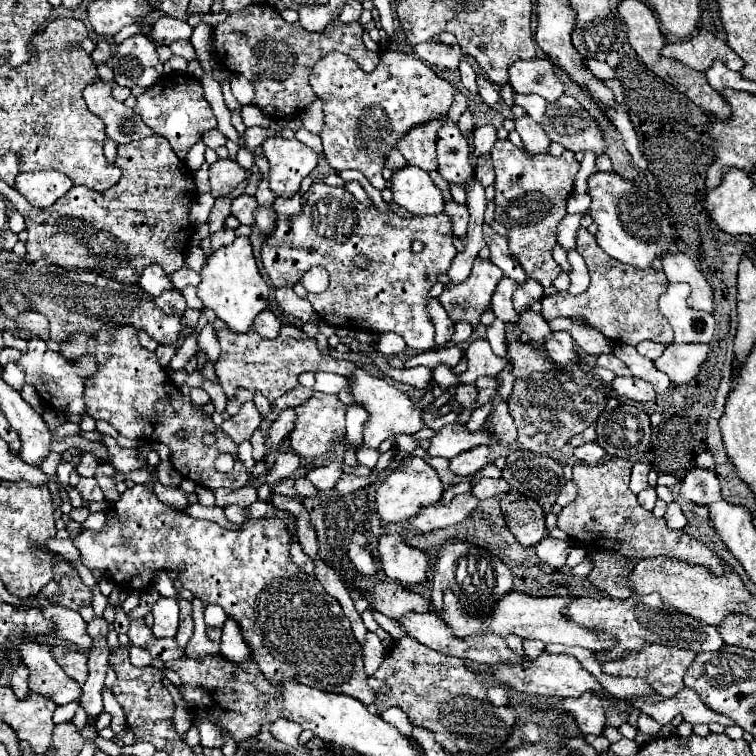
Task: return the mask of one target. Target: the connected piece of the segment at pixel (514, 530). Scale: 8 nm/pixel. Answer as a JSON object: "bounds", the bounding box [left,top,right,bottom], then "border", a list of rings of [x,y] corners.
{"bounds":[501,490,547,548],"border":[[[509,490],[505,498],[501,498],[501,512],[507,522],[507,528],[521,546],[533,548],[547,536],[545,514],[533,498]]]}

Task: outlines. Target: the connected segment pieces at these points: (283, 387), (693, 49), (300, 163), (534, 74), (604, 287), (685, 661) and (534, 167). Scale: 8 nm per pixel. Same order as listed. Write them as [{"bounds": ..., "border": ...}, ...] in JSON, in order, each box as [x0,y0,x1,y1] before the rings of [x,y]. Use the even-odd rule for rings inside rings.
[{"bounds":[215,326,355,400],"border":[[[283,326],[277,340],[261,338],[257,332],[251,334],[235,334],[229,328],[223,328],[217,332],[217,340],[221,344],[221,356],[215,362],[217,378],[225,390],[225,396],[229,400],[235,398],[237,388],[251,390],[253,394],[261,392],[267,400],[281,398],[291,388],[295,388],[299,382],[299,374],[313,370],[313,372],[335,372],[343,376],[351,376],[355,372],[355,364],[349,360],[337,360],[329,354],[323,354],[317,348],[315,338],[309,338],[303,330],[295,326]]]},{"bounds":[661,32,745,72],"border":[[[699,32],[697,36],[687,36],[679,42],[669,42],[663,46],[661,54],[667,58],[675,58],[701,72],[705,72],[715,60],[721,60],[731,70],[741,70],[745,66],[743,58],[739,58],[723,40],[715,38],[711,32]]]},{"bounds":[263,138,319,198],"border":[[[267,138],[263,142],[263,156],[269,160],[269,188],[275,196],[293,198],[299,192],[301,180],[317,166],[319,154],[311,152],[297,138]]]},{"bounds":[509,58,565,102],"border":[[[549,58],[519,60],[509,66],[509,84],[517,94],[539,94],[547,102],[555,102],[565,88],[559,72]]]},{"bounds":[541,228,673,346],"border":[[[581,228],[577,234],[577,250],[585,258],[587,268],[593,270],[593,280],[583,294],[569,294],[557,292],[552,296],[545,296],[541,300],[541,316],[549,322],[553,318],[581,318],[589,326],[603,332],[609,340],[617,344],[631,344],[637,346],[643,340],[671,344],[673,328],[667,318],[659,312],[657,300],[667,290],[667,278],[663,272],[657,270],[635,270],[633,266],[621,264],[615,258],[607,256],[599,250],[595,236]]]},{"bounds":[601,644,695,698],"border":[[[645,644],[641,650],[637,652],[627,652],[623,658],[613,660],[613,662],[605,662],[601,668],[605,674],[609,676],[633,676],[633,678],[643,678],[647,680],[661,696],[665,698],[673,698],[677,692],[681,692],[685,688],[683,684],[683,676],[687,672],[687,668],[691,666],[691,662],[695,660],[695,652],[691,650],[681,650],[681,648],[671,648],[671,646],[663,646],[663,644]]]},{"bounds":[491,140,579,288],"border":[[[497,140],[491,158],[495,166],[495,220],[509,230],[509,250],[523,266],[525,274],[547,288],[561,272],[551,250],[557,224],[567,214],[565,204],[573,194],[573,180],[579,162],[569,150],[559,158],[549,154],[531,156],[509,140]]]}]

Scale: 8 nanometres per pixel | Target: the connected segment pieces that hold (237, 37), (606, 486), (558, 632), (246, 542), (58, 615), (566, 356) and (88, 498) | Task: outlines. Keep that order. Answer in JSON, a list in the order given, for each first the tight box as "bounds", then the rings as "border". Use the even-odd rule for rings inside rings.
[{"bounds":[213,4,381,120],"border":[[[249,4],[243,10],[231,12],[225,22],[213,28],[217,60],[221,60],[227,70],[247,76],[247,80],[255,86],[255,104],[273,120],[301,114],[311,102],[315,102],[315,92],[309,86],[309,74],[329,52],[343,52],[355,58],[365,72],[373,72],[381,54],[367,50],[361,34],[363,26],[359,22],[343,24],[338,17],[319,34],[307,32],[299,22],[285,22],[269,4]]]},{"bounds":[559,458,725,576],"border":[[[609,458],[595,466],[575,464],[573,482],[577,484],[577,498],[559,512],[559,528],[569,534],[571,540],[585,542],[585,546],[619,552],[625,558],[641,560],[651,556],[665,556],[687,562],[691,566],[705,566],[711,574],[723,576],[725,562],[717,556],[715,550],[711,550],[701,540],[685,534],[683,530],[667,528],[665,520],[655,518],[649,510],[639,506],[637,494],[629,490],[631,466],[633,464],[629,460],[621,458]]]},{"bounds":[443,592,613,650],"border":[[[447,592],[445,598],[445,612],[443,612],[443,620],[455,630],[455,634],[461,636],[471,636],[471,634],[485,634],[485,632],[495,632],[499,636],[505,634],[517,634],[521,638],[531,638],[531,640],[541,640],[545,644],[549,642],[561,642],[565,646],[581,646],[587,650],[609,650],[613,646],[613,638],[609,638],[609,634],[593,634],[589,630],[583,630],[581,626],[575,626],[575,622],[567,620],[563,616],[563,608],[569,602],[569,596],[565,598],[533,598],[521,592],[509,592],[507,596],[501,598],[501,602],[497,602],[491,610],[491,614],[487,618],[471,618],[465,614],[465,610],[461,608],[459,600],[455,598],[455,594]]]},{"bounds":[73,484,377,702],"border":[[[137,484],[125,490],[119,502],[109,508],[107,524],[101,532],[81,530],[79,536],[73,538],[73,544],[81,552],[81,562],[89,570],[97,568],[117,584],[137,590],[148,589],[158,570],[176,570],[179,564],[183,564],[183,570],[177,570],[183,588],[191,590],[203,606],[221,606],[227,618],[239,624],[245,644],[251,648],[255,662],[271,686],[279,688],[279,680],[323,680],[323,688],[329,688],[329,692],[347,694],[347,690],[353,688],[353,696],[373,696],[373,702],[377,700],[375,692],[367,684],[363,652],[351,632],[349,620],[345,618],[339,602],[325,592],[321,582],[293,564],[289,556],[289,534],[281,520],[251,518],[241,526],[241,530],[227,530],[217,522],[195,520],[181,514],[173,506],[163,504],[149,486]]]},{"bounds":[39,600,93,650],"border":[[[43,600],[39,602],[39,608],[43,610],[45,618],[57,624],[57,632],[55,632],[57,638],[65,638],[83,650],[93,650],[93,638],[89,636],[87,624],[79,612],[63,606],[51,606],[49,602]]]},{"bounds":[545,332,579,368],"border":[[[557,332],[555,338],[551,338],[551,342],[547,342],[545,350],[549,352],[551,360],[557,366],[563,366],[563,368],[567,368],[569,362],[579,360],[579,354],[573,348],[573,340],[571,340],[571,336],[567,332]]]},{"bounds":[77,478,105,502],"border":[[[81,478],[77,484],[77,490],[85,502],[103,502],[105,500],[95,478]]]}]

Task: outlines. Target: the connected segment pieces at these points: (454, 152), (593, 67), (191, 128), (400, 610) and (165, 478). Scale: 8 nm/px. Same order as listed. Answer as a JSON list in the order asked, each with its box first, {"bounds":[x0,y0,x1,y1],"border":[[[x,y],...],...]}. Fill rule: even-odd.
[{"bounds":[437,120,473,188],"border":[[[445,120],[437,138],[439,174],[455,186],[467,188],[473,182],[473,168],[469,160],[469,144],[457,124]]]},{"bounds":[587,60,615,80],"border":[[[589,60],[587,62],[587,68],[591,70],[591,74],[599,80],[611,80],[615,78],[615,70],[610,66],[607,66],[605,62],[599,62],[599,60]]]},{"bounds":[133,74,217,160],"border":[[[167,74],[165,78],[161,78],[147,92],[137,96],[137,106],[133,110],[149,128],[153,128],[155,134],[161,134],[169,140],[179,160],[185,160],[189,148],[203,136],[205,130],[217,128],[213,110],[203,96],[201,82],[187,74]]]},{"bounds":[371,582,431,618],"border":[[[379,582],[381,586],[375,586],[375,594],[371,594],[371,602],[375,602],[375,608],[383,612],[387,618],[403,618],[409,612],[425,614],[431,610],[431,602],[423,596],[409,592],[403,586],[397,586],[395,582]]]},{"bounds":[156,460,174,487],"border":[[[170,460],[161,461],[160,464],[156,467],[157,477],[162,485],[166,487],[174,487],[170,477],[172,470],[173,467]]]}]

